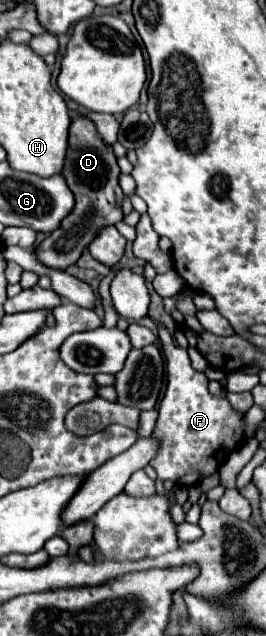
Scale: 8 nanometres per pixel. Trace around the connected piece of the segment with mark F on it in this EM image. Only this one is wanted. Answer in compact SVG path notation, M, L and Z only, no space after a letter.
M157 324L157 330L167 358L167 390L159 404L159 420L153 430L153 436L161 440L161 446L159 454L151 460L151 466L161 480L173 480L179 486L193 486L211 476L243 442L243 414L233 410L227 398L211 396L207 376L191 366L187 350L173 344L173 338L163 324Z

